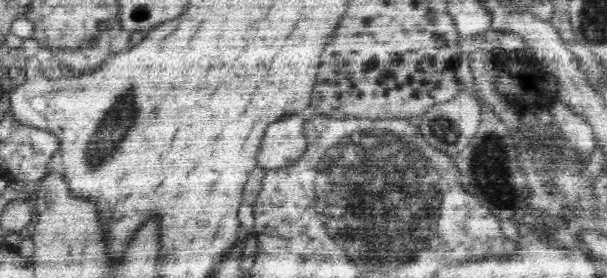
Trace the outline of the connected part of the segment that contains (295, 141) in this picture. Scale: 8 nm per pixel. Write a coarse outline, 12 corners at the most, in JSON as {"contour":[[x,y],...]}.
{"contour":[[300,114],[272,122],[258,164],[277,170],[306,152]]}

